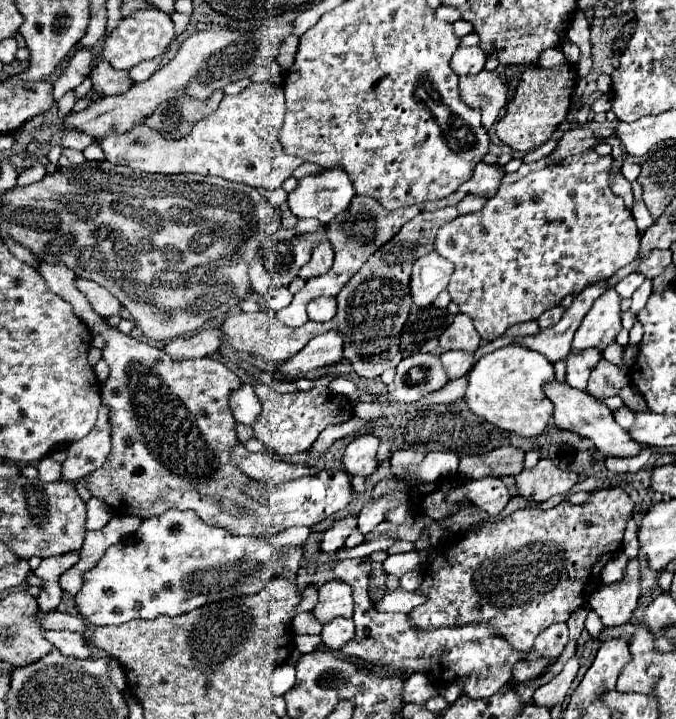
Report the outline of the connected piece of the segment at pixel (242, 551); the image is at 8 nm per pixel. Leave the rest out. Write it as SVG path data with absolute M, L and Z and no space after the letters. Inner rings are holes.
M165 511L163 515L155 515L155 517L149 517L149 519L143 519L139 529L135 531L135 535L131 535L129 539L123 539L115 545L111 545L105 555L99 559L99 563L89 569L85 575L83 575L83 587L81 591L75 595L75 603L77 603L77 611L83 619L87 619L91 625L121 625L121 623L127 623L129 619L155 619L159 615L169 615L169 617L177 617L177 615L183 615L183 613L189 613L201 605L207 605L207 603L213 603L213 601L221 601L221 599L229 599L229 597L237 597L237 595L253 595L257 591L261 591L273 575L279 575L283 569L283 555L277 553L277 549L261 539L261 537L239 537L239 535L233 535L229 533L227 529L221 529L221 527L215 527L215 525L207 525L197 513L193 511Z

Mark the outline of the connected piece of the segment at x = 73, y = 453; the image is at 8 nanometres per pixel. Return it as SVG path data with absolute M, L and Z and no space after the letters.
M101 405L99 407L99 417L97 417L97 423L93 427L93 431L83 437L81 441L75 441L69 445L67 449L67 459L63 461L61 465L61 481L79 481L81 477L93 473L95 469L99 469L105 459L107 459L107 453L111 449L111 427L109 427L109 407Z

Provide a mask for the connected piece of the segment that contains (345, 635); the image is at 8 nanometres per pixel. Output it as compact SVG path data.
M337 617L331 623L327 623L321 631L323 635L323 643L331 649L331 651L339 651L349 639L353 639L355 635L355 625L353 619L345 619L345 617Z

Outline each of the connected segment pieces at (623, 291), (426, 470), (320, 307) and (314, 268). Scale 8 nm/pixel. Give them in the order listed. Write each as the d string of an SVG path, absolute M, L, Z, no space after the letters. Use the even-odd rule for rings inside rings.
M631 273L631 275L627 275L625 279L621 279L621 281L615 285L615 291L619 293L621 299L627 299L627 297L633 295L633 291L635 291L643 281L645 281L645 277L641 277L639 273Z
M451 451L429 453L425 461L419 467L415 467L415 475L423 479L425 483L429 483L429 481L437 481L447 475L455 475L457 467L459 467L459 455Z
M319 297L319 299L313 299L309 305L307 305L307 313L309 313L309 319L311 321L317 321L317 323L325 323L325 321L331 321L337 313L337 301L333 297Z
M327 239L319 241L315 247L313 247L313 253L311 253L311 259L307 265L303 265L299 277L301 279L311 279L311 277L317 277L321 273L325 273L329 269L329 265L333 265L333 247Z

